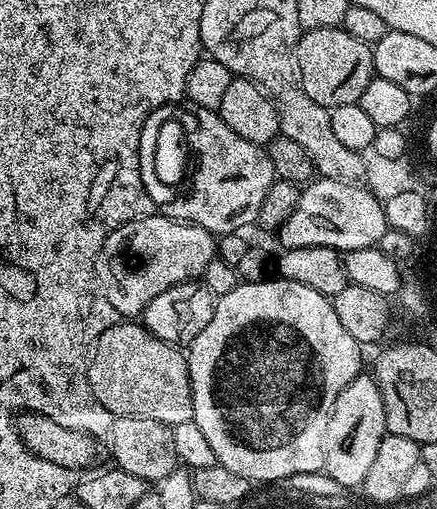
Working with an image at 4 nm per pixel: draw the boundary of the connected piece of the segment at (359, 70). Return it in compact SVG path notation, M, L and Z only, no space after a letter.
M343 26L304 31L296 43L294 58L298 82L306 97L329 109L359 103L376 70L372 60L372 47L350 37Z

